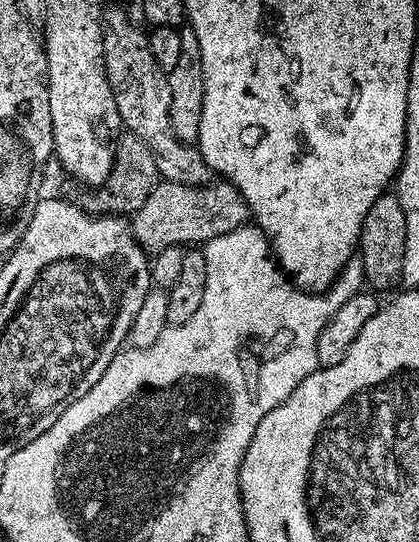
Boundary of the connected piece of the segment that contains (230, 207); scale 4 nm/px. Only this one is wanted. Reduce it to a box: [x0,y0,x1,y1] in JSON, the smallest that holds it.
[130,180,251,255]

